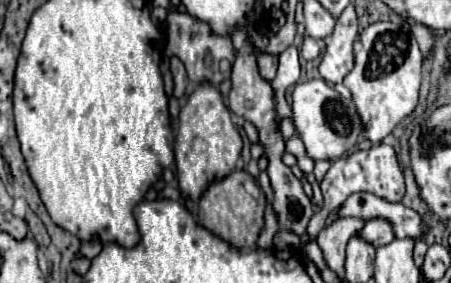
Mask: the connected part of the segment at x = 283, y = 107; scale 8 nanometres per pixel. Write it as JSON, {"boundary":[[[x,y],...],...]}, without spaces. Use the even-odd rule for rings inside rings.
{"boundary":[[[292,45],[278,55],[278,73],[272,81],[272,89],[276,91],[276,109],[280,117],[290,117],[290,105],[284,99],[284,91],[288,85],[298,83],[300,79],[300,57],[298,49]]]}

